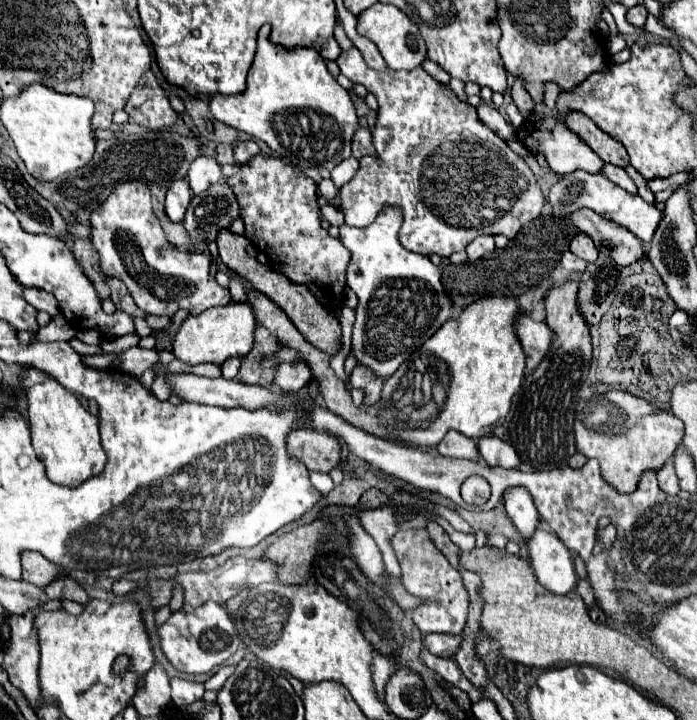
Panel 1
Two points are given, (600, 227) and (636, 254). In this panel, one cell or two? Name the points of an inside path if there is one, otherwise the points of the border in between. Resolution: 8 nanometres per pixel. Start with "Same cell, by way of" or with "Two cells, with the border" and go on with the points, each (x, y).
Same cell, by way of (629, 240)

